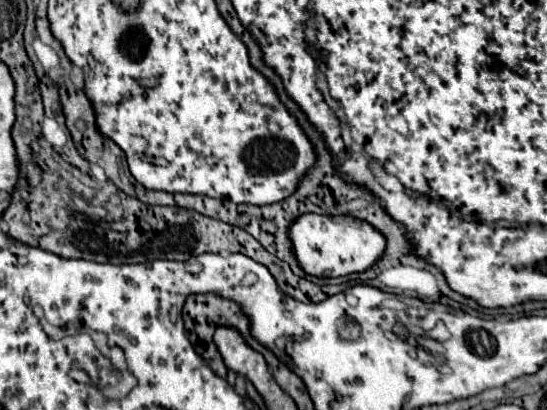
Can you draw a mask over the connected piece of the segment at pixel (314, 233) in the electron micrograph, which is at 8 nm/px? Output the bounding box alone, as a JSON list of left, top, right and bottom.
[290,214,386,276]

